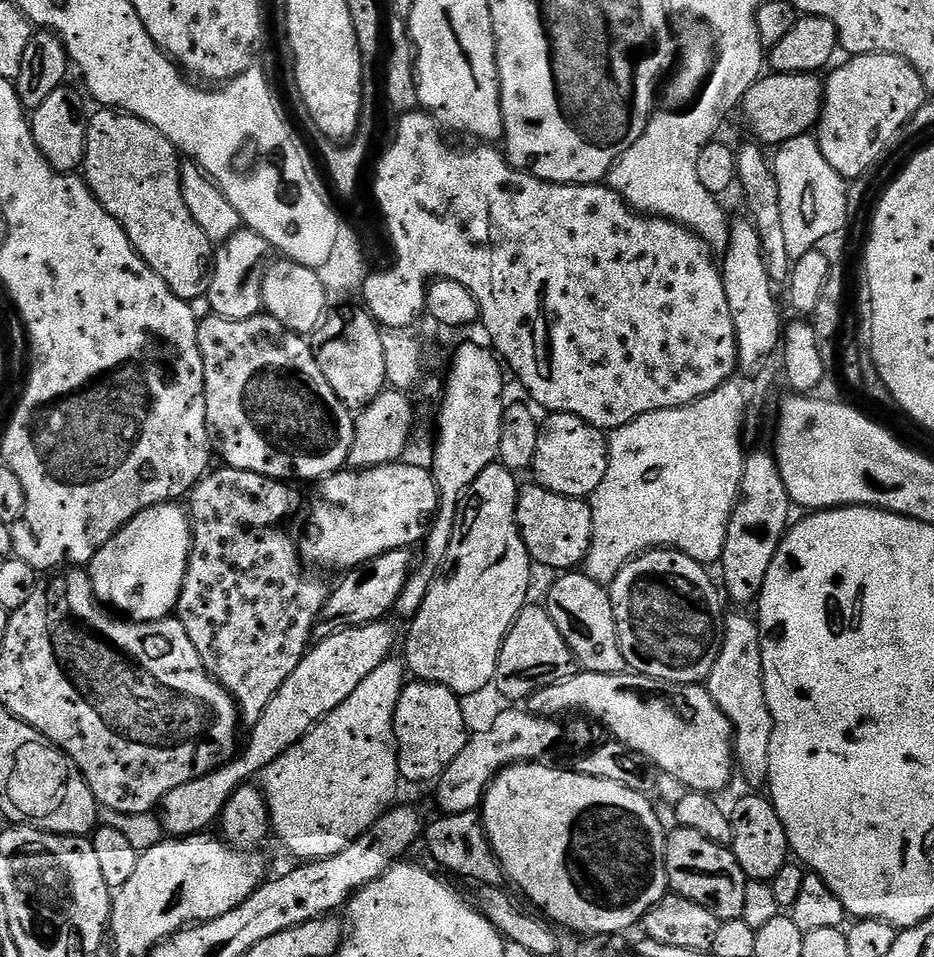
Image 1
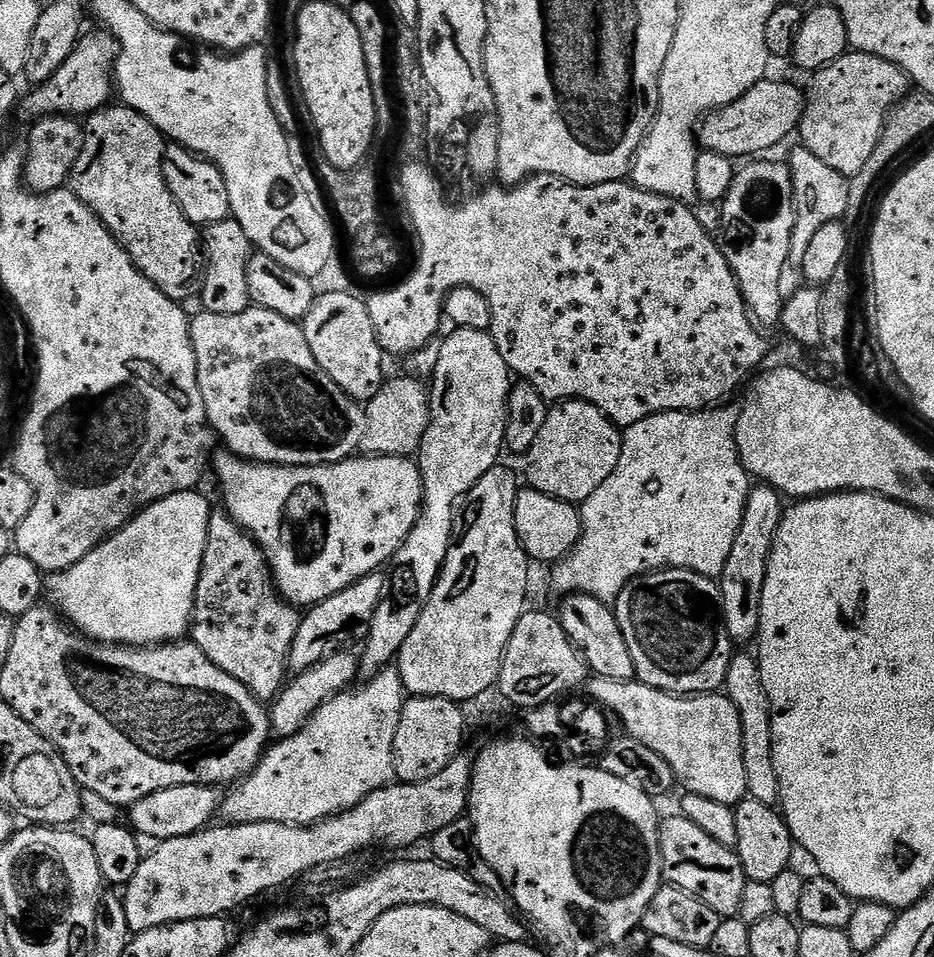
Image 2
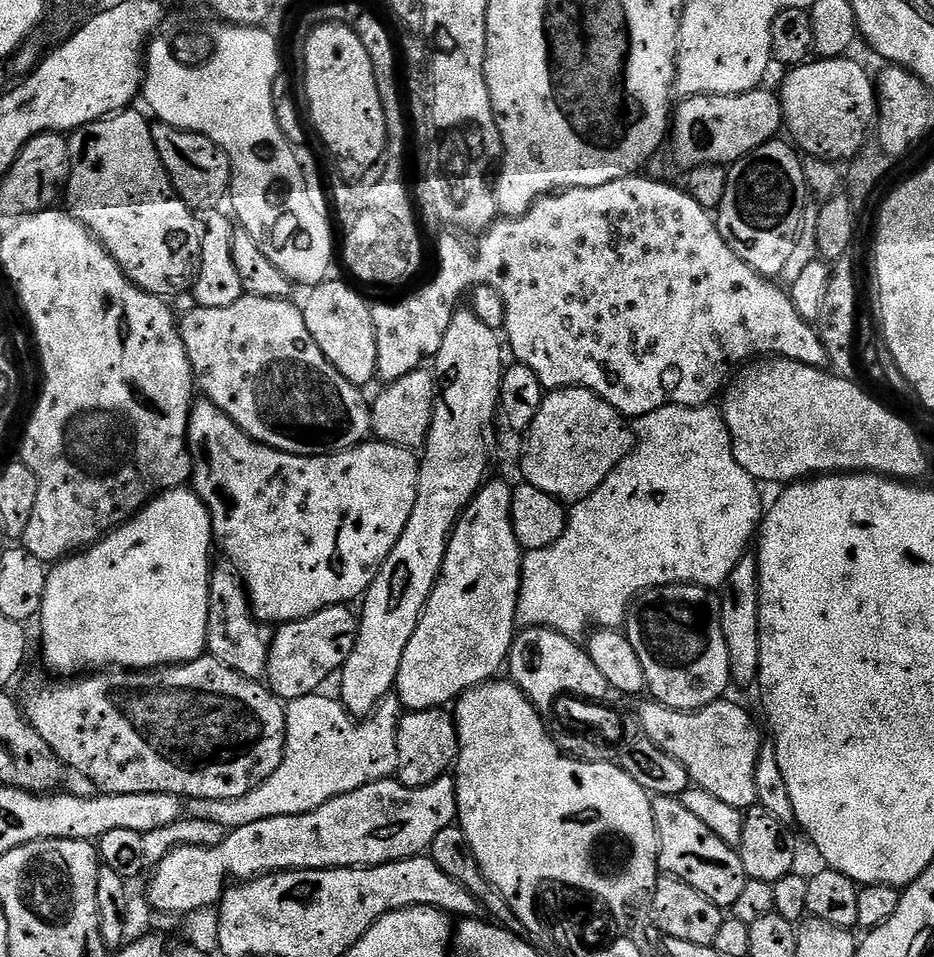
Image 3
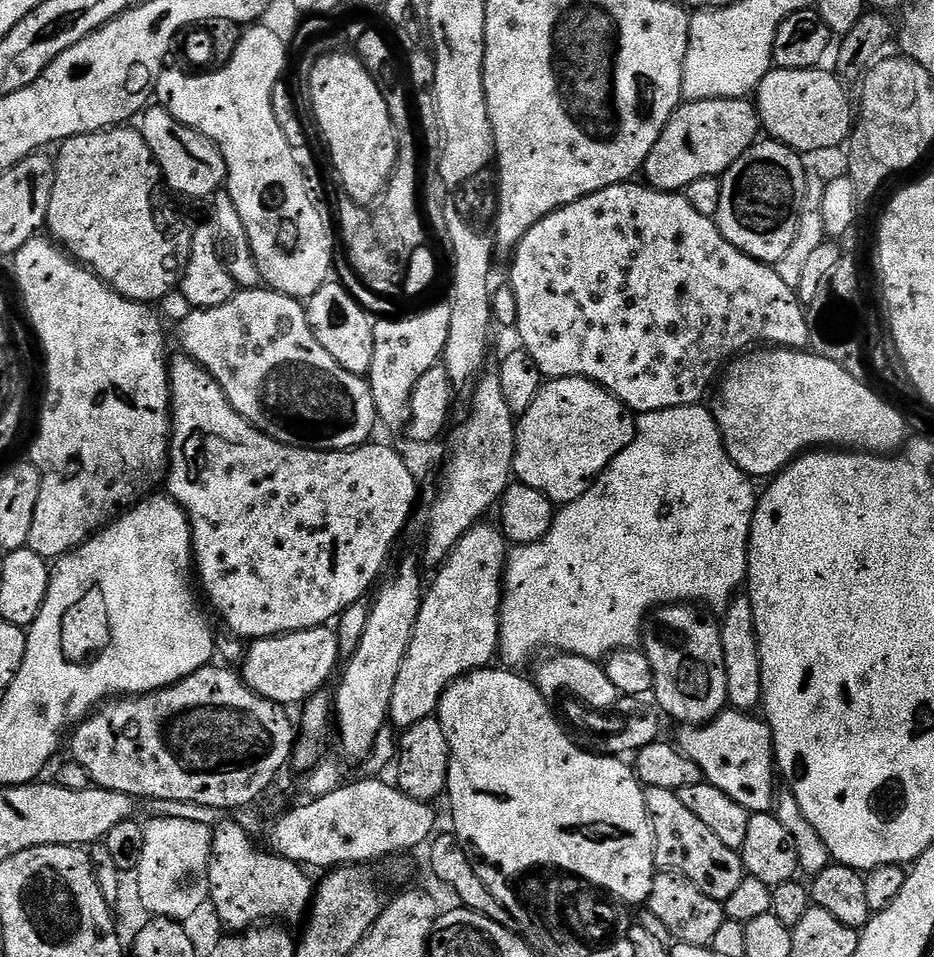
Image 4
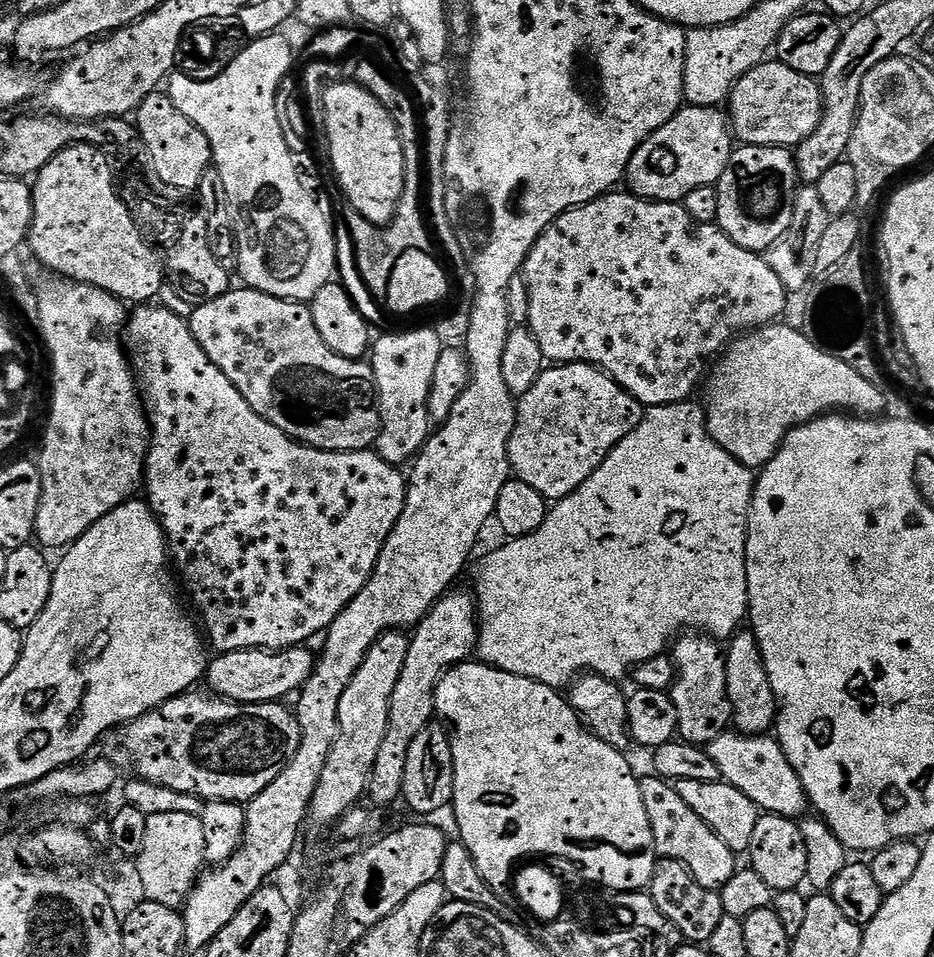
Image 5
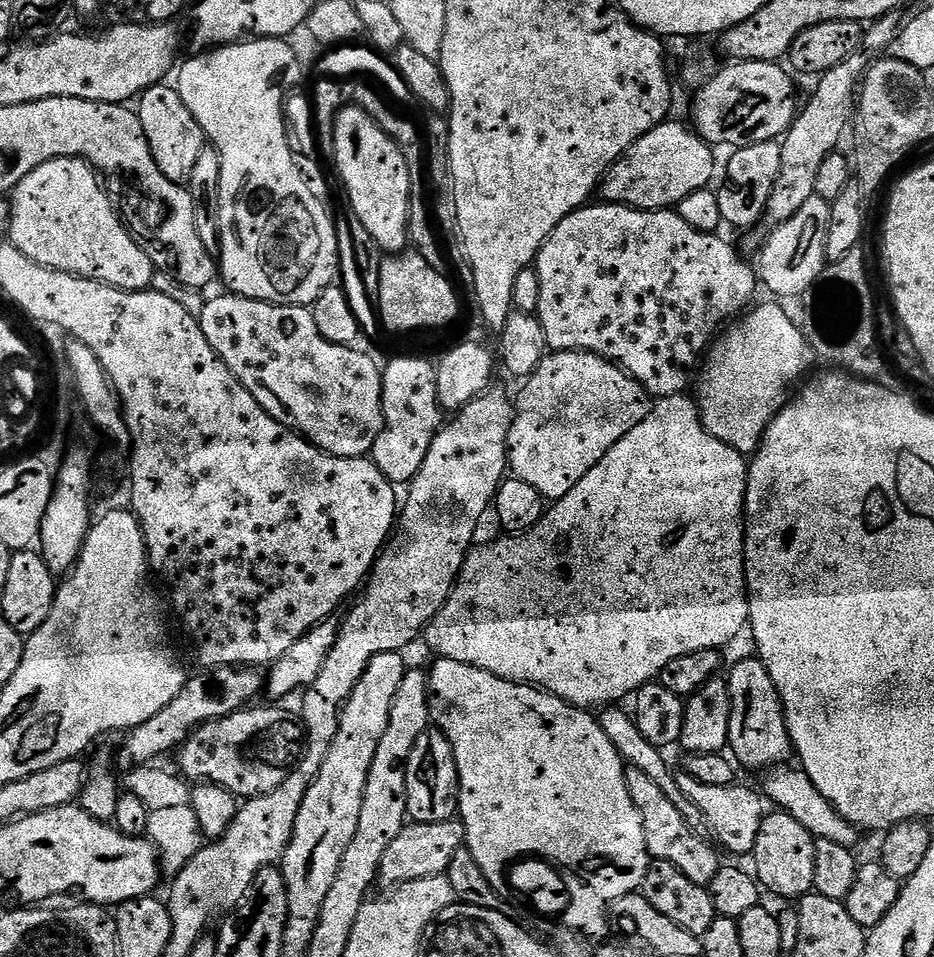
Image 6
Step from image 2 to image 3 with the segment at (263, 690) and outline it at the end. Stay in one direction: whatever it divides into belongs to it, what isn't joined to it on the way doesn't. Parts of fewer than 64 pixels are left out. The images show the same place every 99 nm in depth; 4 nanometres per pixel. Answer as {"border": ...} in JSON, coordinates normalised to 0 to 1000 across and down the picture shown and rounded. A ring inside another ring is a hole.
{"border":[[[239,592],[232,598],[230,595],[223,608],[225,637],[221,650],[222,684],[238,692],[238,696],[246,696],[246,700],[259,704],[266,711],[282,712],[287,701],[292,657],[271,642],[270,633],[266,629],[266,620],[262,619],[252,597],[247,592]]]}

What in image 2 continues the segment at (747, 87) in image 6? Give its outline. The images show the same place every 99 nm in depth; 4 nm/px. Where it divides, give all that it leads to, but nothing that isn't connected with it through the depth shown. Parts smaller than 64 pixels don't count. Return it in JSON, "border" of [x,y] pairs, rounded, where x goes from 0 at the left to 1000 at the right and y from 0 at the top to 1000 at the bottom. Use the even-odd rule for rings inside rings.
{"border":[[[909,52],[889,69],[878,72],[868,84],[854,135],[855,149],[865,155],[872,165],[880,165],[884,173],[897,178],[897,182],[914,185],[931,169],[931,161],[936,161],[940,153],[953,118],[973,99],[972,78],[944,61]]]}

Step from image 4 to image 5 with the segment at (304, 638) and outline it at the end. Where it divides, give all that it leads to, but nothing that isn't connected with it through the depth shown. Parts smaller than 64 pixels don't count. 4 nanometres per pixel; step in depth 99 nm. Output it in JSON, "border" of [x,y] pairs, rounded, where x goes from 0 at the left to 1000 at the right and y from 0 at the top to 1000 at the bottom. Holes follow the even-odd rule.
{"border":[[[318,675],[299,681],[281,677],[238,681],[224,689],[221,711],[227,714],[226,722],[238,731],[248,731],[252,736],[294,736],[303,732],[303,727],[312,728],[320,724],[325,714],[334,707],[339,687],[336,681],[334,685],[332,678],[330,675]]]}

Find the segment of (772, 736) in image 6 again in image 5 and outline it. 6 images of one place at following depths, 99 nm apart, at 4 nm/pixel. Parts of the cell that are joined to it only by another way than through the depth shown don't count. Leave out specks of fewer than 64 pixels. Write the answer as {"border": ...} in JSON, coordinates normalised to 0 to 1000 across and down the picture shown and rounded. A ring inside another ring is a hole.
{"border":[[[793,658],[777,673],[777,721],[784,739],[784,757],[787,764],[797,769],[818,767],[831,754],[831,726],[824,717],[824,708],[820,704],[818,689],[809,665],[803,658]]]}

